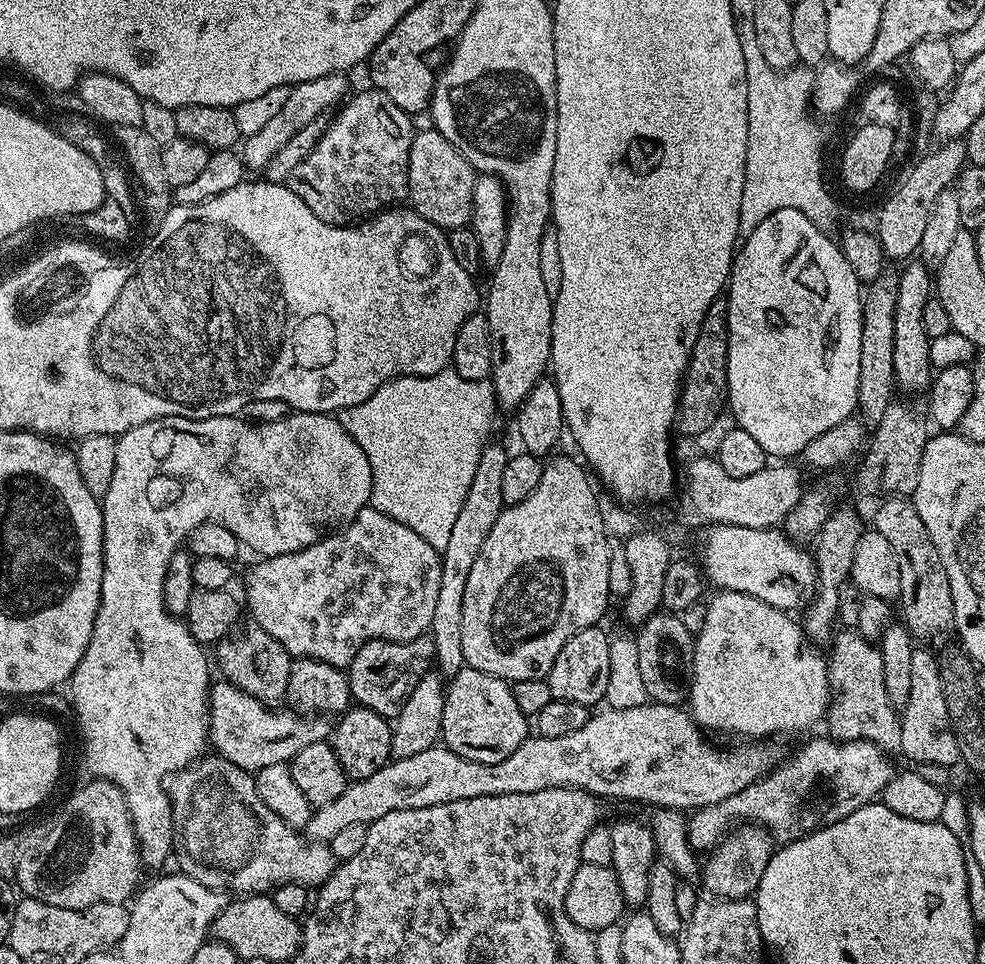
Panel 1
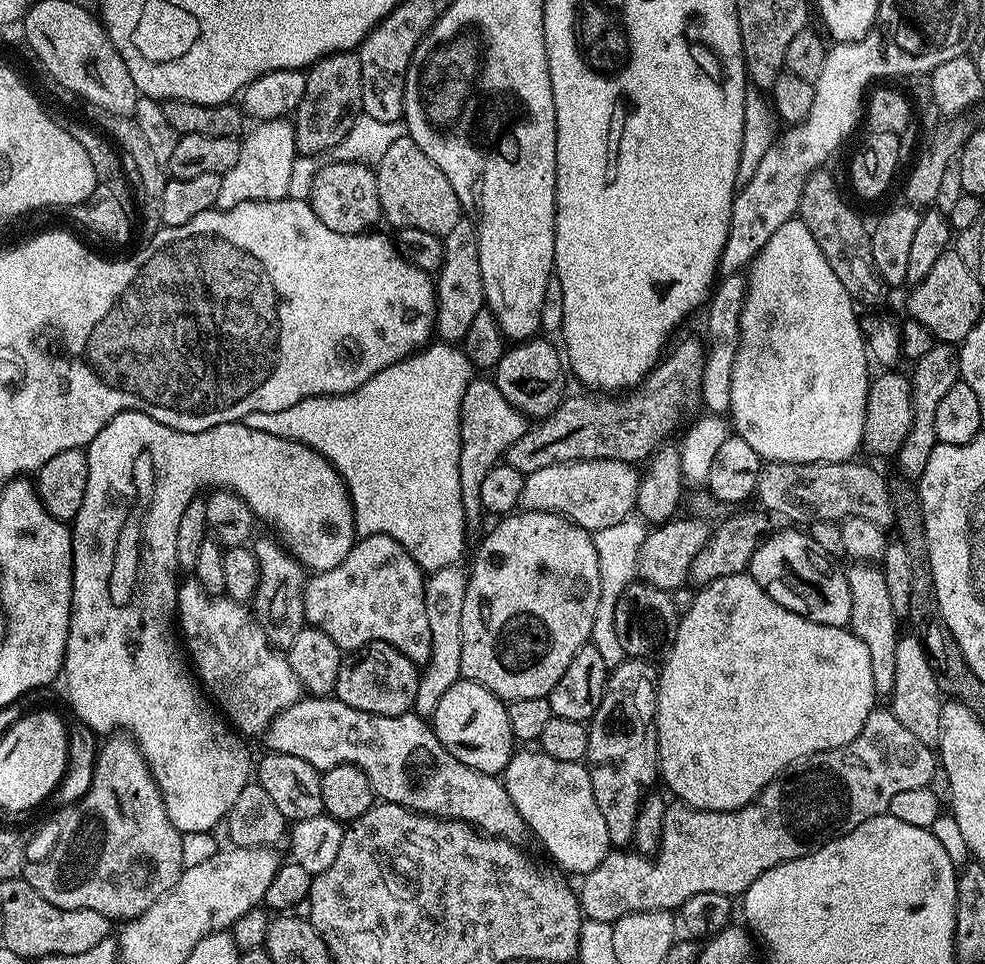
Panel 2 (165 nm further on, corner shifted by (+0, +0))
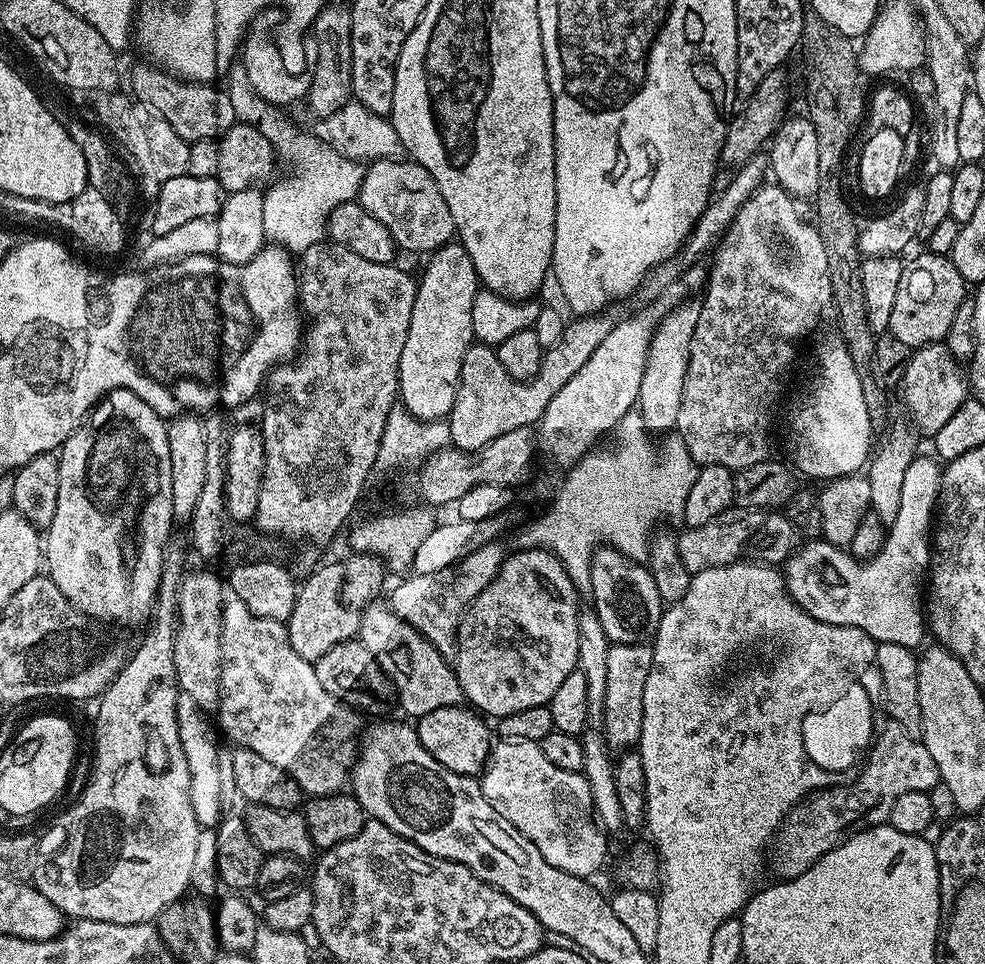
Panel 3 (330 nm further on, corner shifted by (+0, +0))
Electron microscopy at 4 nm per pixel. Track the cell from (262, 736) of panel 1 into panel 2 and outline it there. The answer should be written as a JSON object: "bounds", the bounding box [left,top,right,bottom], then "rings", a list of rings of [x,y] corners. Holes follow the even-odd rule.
{"bounds":[262,696,526,842],"rings":[[[327,696],[301,698],[297,704],[282,710],[268,723],[268,729],[262,734],[263,740],[268,752],[281,752],[302,758],[321,774],[337,768],[339,764],[358,766],[362,774],[366,774],[373,793],[383,803],[397,804],[411,812],[422,812],[445,820],[458,820],[502,840],[520,842],[524,832],[526,836],[524,820],[518,814],[503,783],[496,776],[458,762],[458,758],[454,758],[454,754],[450,754],[450,750],[442,746],[442,742],[432,731],[431,723],[425,717],[417,716],[415,711],[404,712],[401,716],[383,716],[354,710],[354,706],[346,706],[346,702]]]}

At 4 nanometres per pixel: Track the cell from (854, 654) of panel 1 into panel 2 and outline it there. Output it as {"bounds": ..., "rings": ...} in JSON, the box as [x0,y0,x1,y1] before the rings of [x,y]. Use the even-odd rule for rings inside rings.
{"bounds":[846,562,898,694],"rings":[[[852,562],[847,565],[846,575],[850,586],[850,631],[870,650],[870,674],[874,674],[874,690],[878,694],[891,693],[894,686],[894,650],[898,639],[897,614],[890,604],[889,591],[883,570],[872,562]]]}

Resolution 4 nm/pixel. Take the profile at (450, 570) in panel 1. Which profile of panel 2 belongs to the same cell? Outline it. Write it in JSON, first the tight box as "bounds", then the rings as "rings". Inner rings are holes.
{"bounds":[458,378,530,525],"rings":[[[473,378],[462,394],[460,407],[460,457],[458,478],[462,482],[462,510],[469,525],[476,524],[485,515],[482,506],[482,482],[495,464],[507,457],[508,448],[530,430],[530,420],[502,396],[491,379]]]}

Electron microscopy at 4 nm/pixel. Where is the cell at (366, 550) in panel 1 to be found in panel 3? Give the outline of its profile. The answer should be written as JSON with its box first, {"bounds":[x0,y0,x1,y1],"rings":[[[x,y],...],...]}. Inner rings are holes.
{"bounds":[358,602,465,718],"rings":[[[372,602],[364,609],[360,619],[360,631],[358,639],[364,643],[366,650],[376,656],[376,660],[382,666],[384,673],[392,680],[392,691],[394,693],[395,703],[400,704],[400,708],[405,712],[403,715],[408,718],[419,718],[430,714],[430,710],[442,710],[442,706],[460,706],[465,703],[464,691],[456,677],[456,669],[426,637],[410,622],[406,622],[402,617],[393,610],[391,603]]]}

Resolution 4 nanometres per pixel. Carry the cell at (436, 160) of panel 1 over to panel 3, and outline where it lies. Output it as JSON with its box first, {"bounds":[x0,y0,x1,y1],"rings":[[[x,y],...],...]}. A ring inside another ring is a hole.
{"bounds":[358,159,456,254],"rings":[[[411,159],[371,161],[363,169],[358,202],[371,216],[378,218],[386,230],[390,230],[403,251],[405,248],[408,252],[431,254],[456,236],[454,214],[450,214],[450,206],[446,206],[438,182],[434,182],[432,175]]]}

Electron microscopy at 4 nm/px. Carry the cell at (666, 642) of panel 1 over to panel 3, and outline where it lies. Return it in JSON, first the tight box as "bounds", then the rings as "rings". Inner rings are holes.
{"bounds":[590,546,666,644],"rings":[[[601,546],[592,554],[590,582],[592,583],[591,607],[598,614],[598,622],[602,622],[602,630],[606,630],[612,644],[638,644],[655,637],[666,605],[658,594],[658,586],[654,586],[654,578],[641,561],[631,560],[618,550]]]}

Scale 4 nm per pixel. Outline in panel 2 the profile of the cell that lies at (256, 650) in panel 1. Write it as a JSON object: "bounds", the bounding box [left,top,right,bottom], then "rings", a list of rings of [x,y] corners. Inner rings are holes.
{"bounds":[250,535,306,650],"rings":[[[257,535],[250,544],[254,558],[258,558],[260,567],[258,590],[254,597],[257,612],[255,615],[257,617],[266,615],[268,600],[276,600],[276,625],[270,628],[270,639],[275,647],[286,650],[290,646],[290,642],[294,642],[294,638],[298,638],[298,634],[306,626],[304,619],[306,569],[279,539],[273,538],[271,535],[269,535],[270,537],[259,536]]]}

